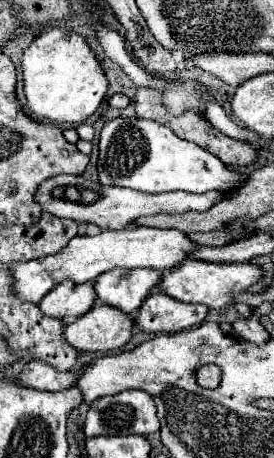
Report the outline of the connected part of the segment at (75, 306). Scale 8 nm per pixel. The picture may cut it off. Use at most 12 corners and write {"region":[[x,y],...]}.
{"region":[[62,281],[42,301],[46,317],[80,317],[94,303],[90,285]]}

